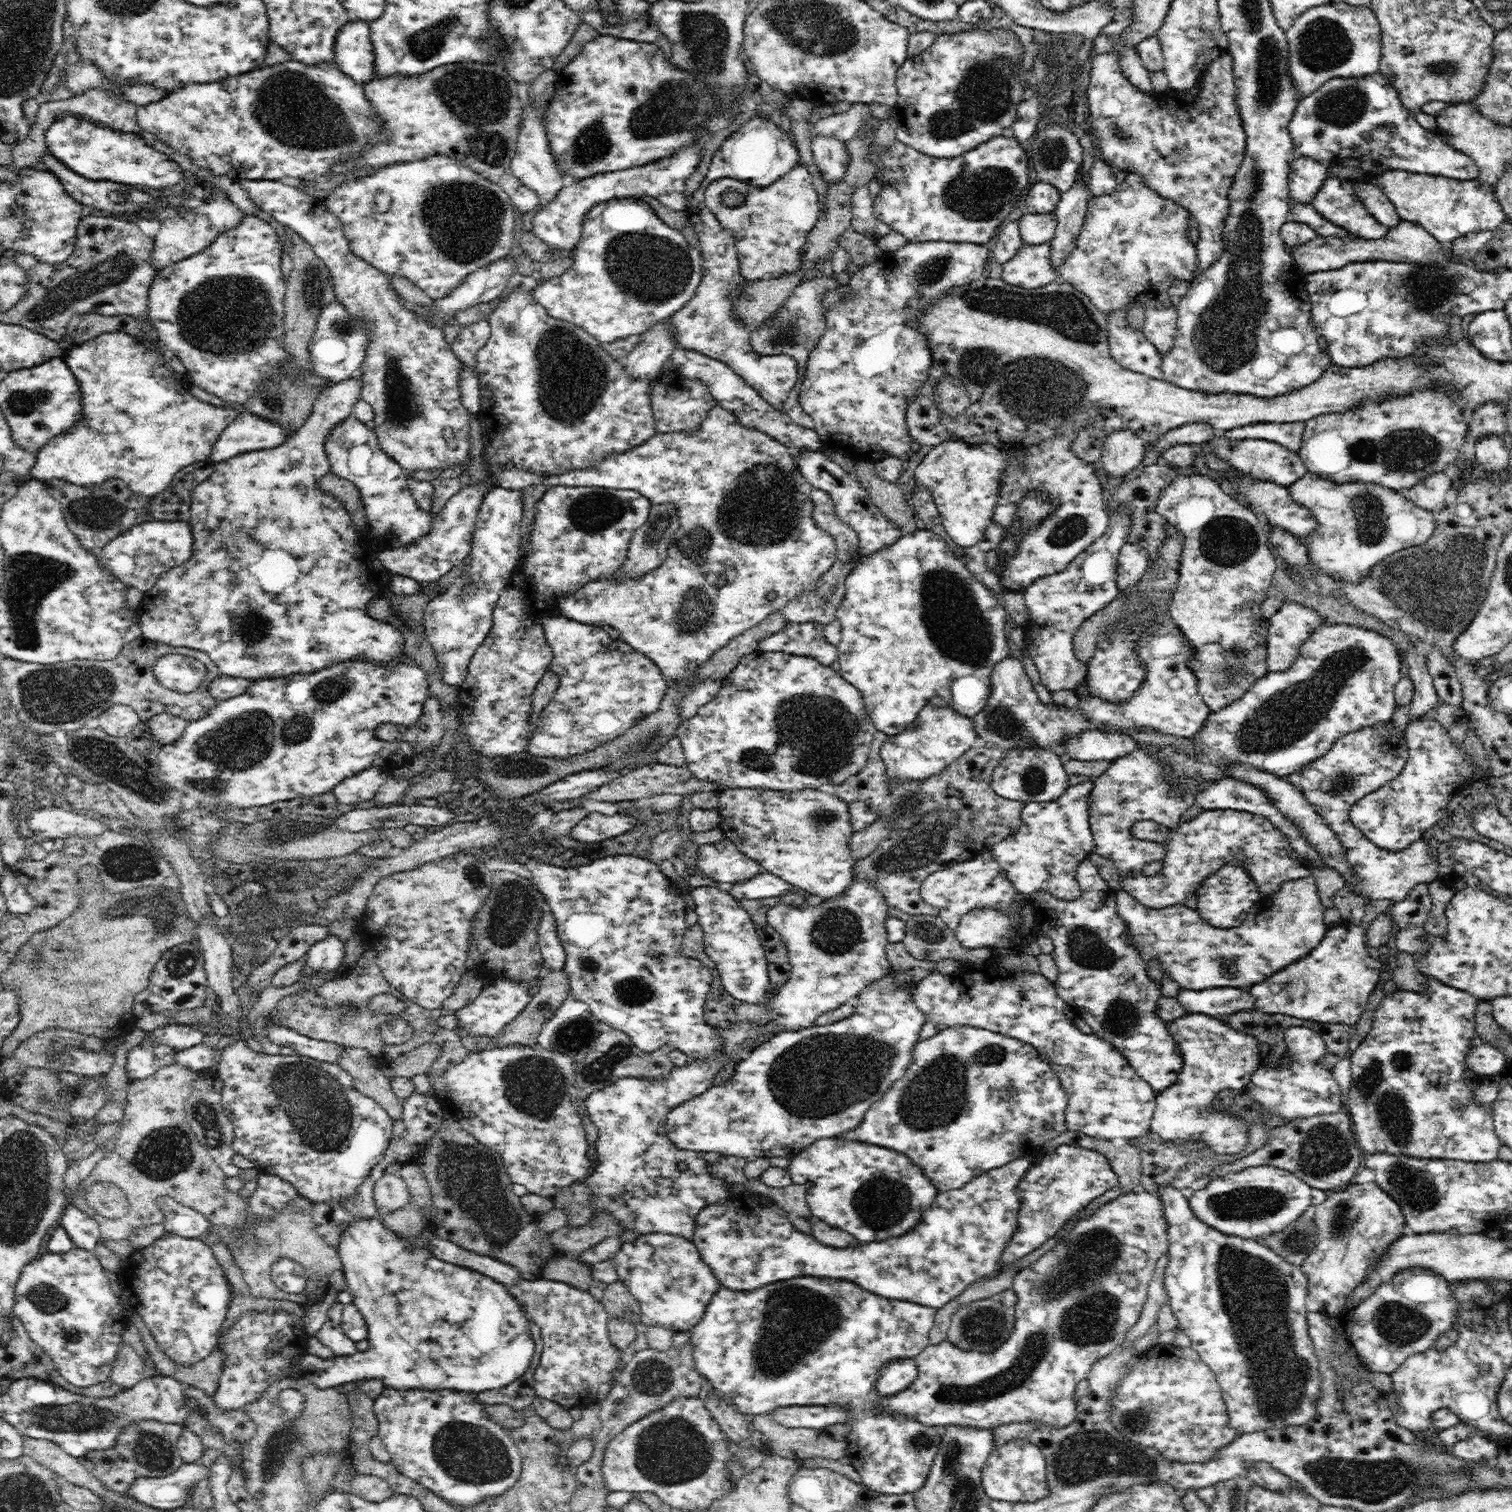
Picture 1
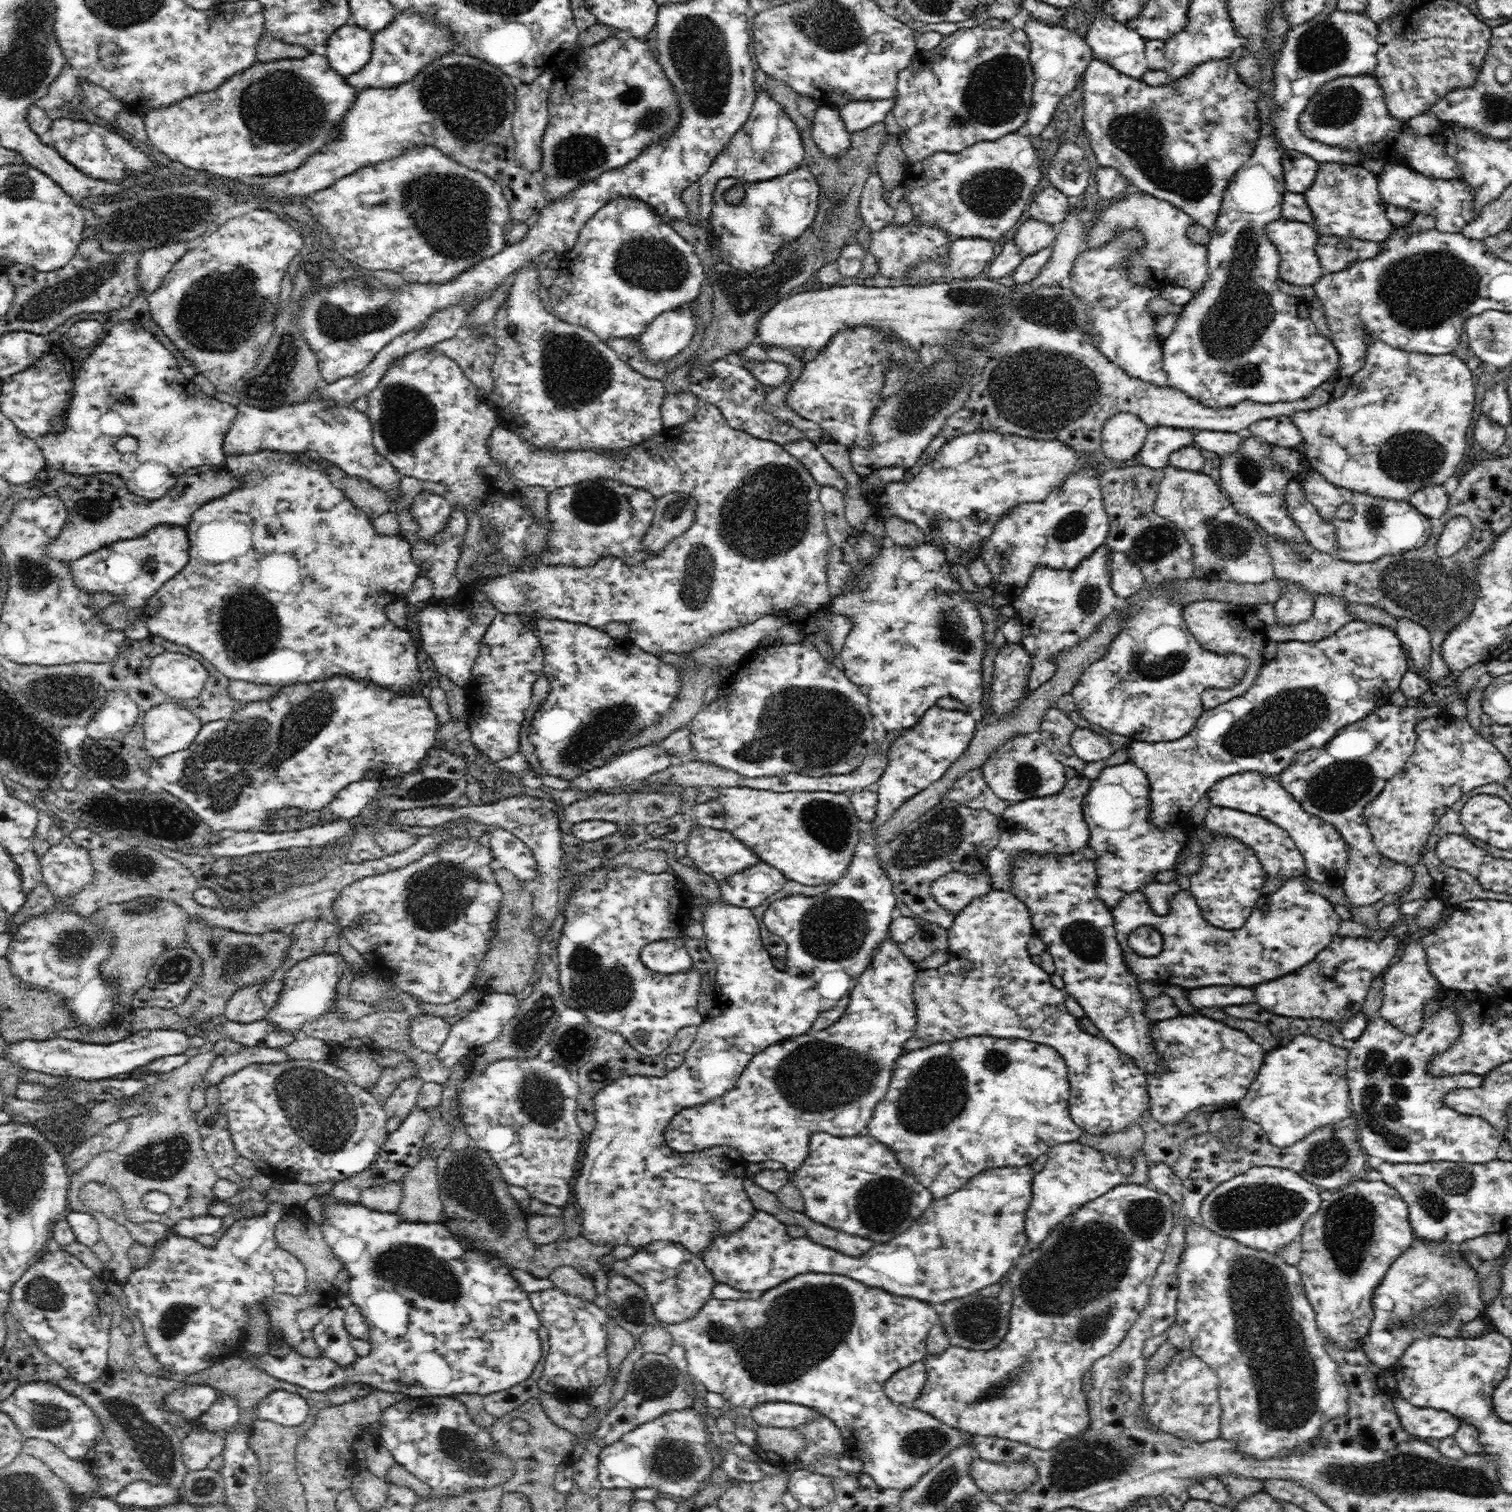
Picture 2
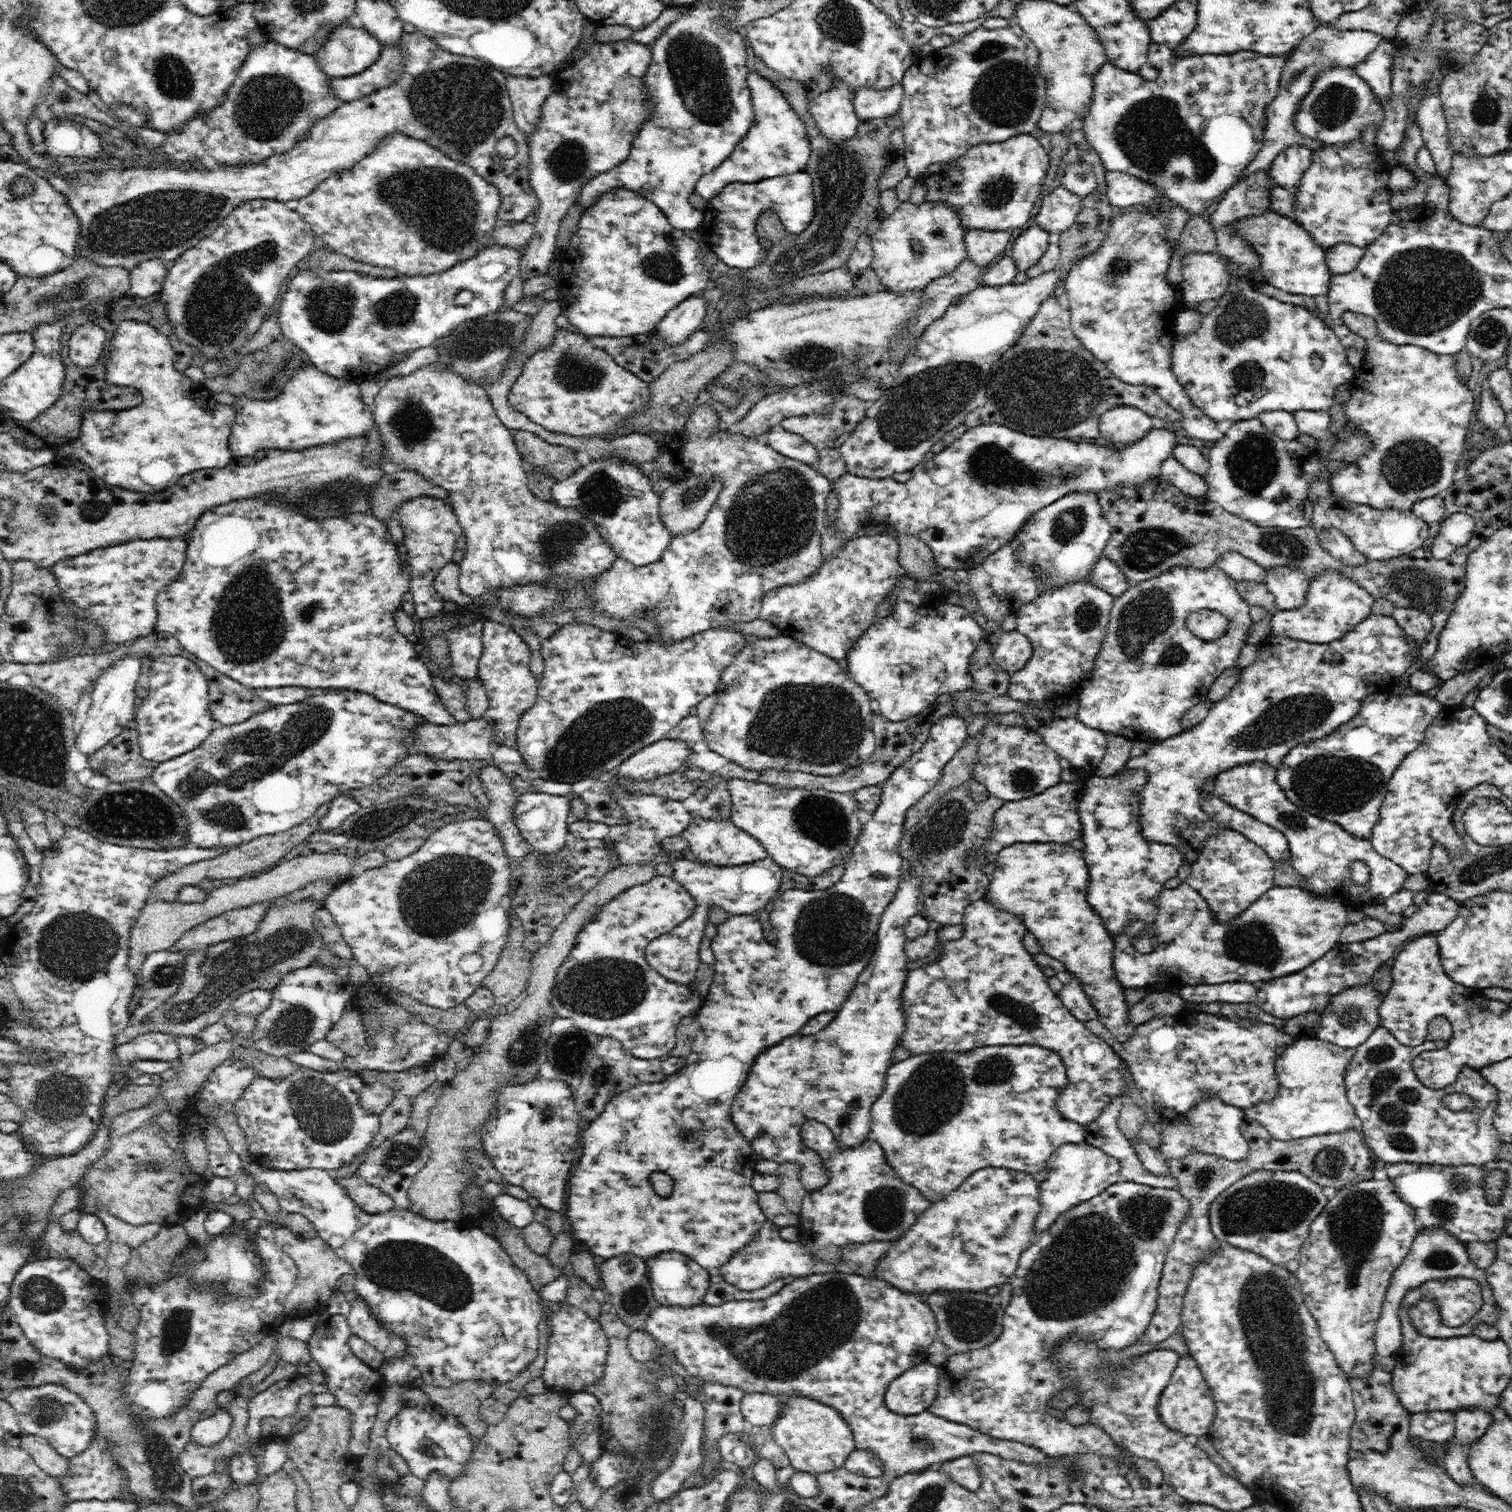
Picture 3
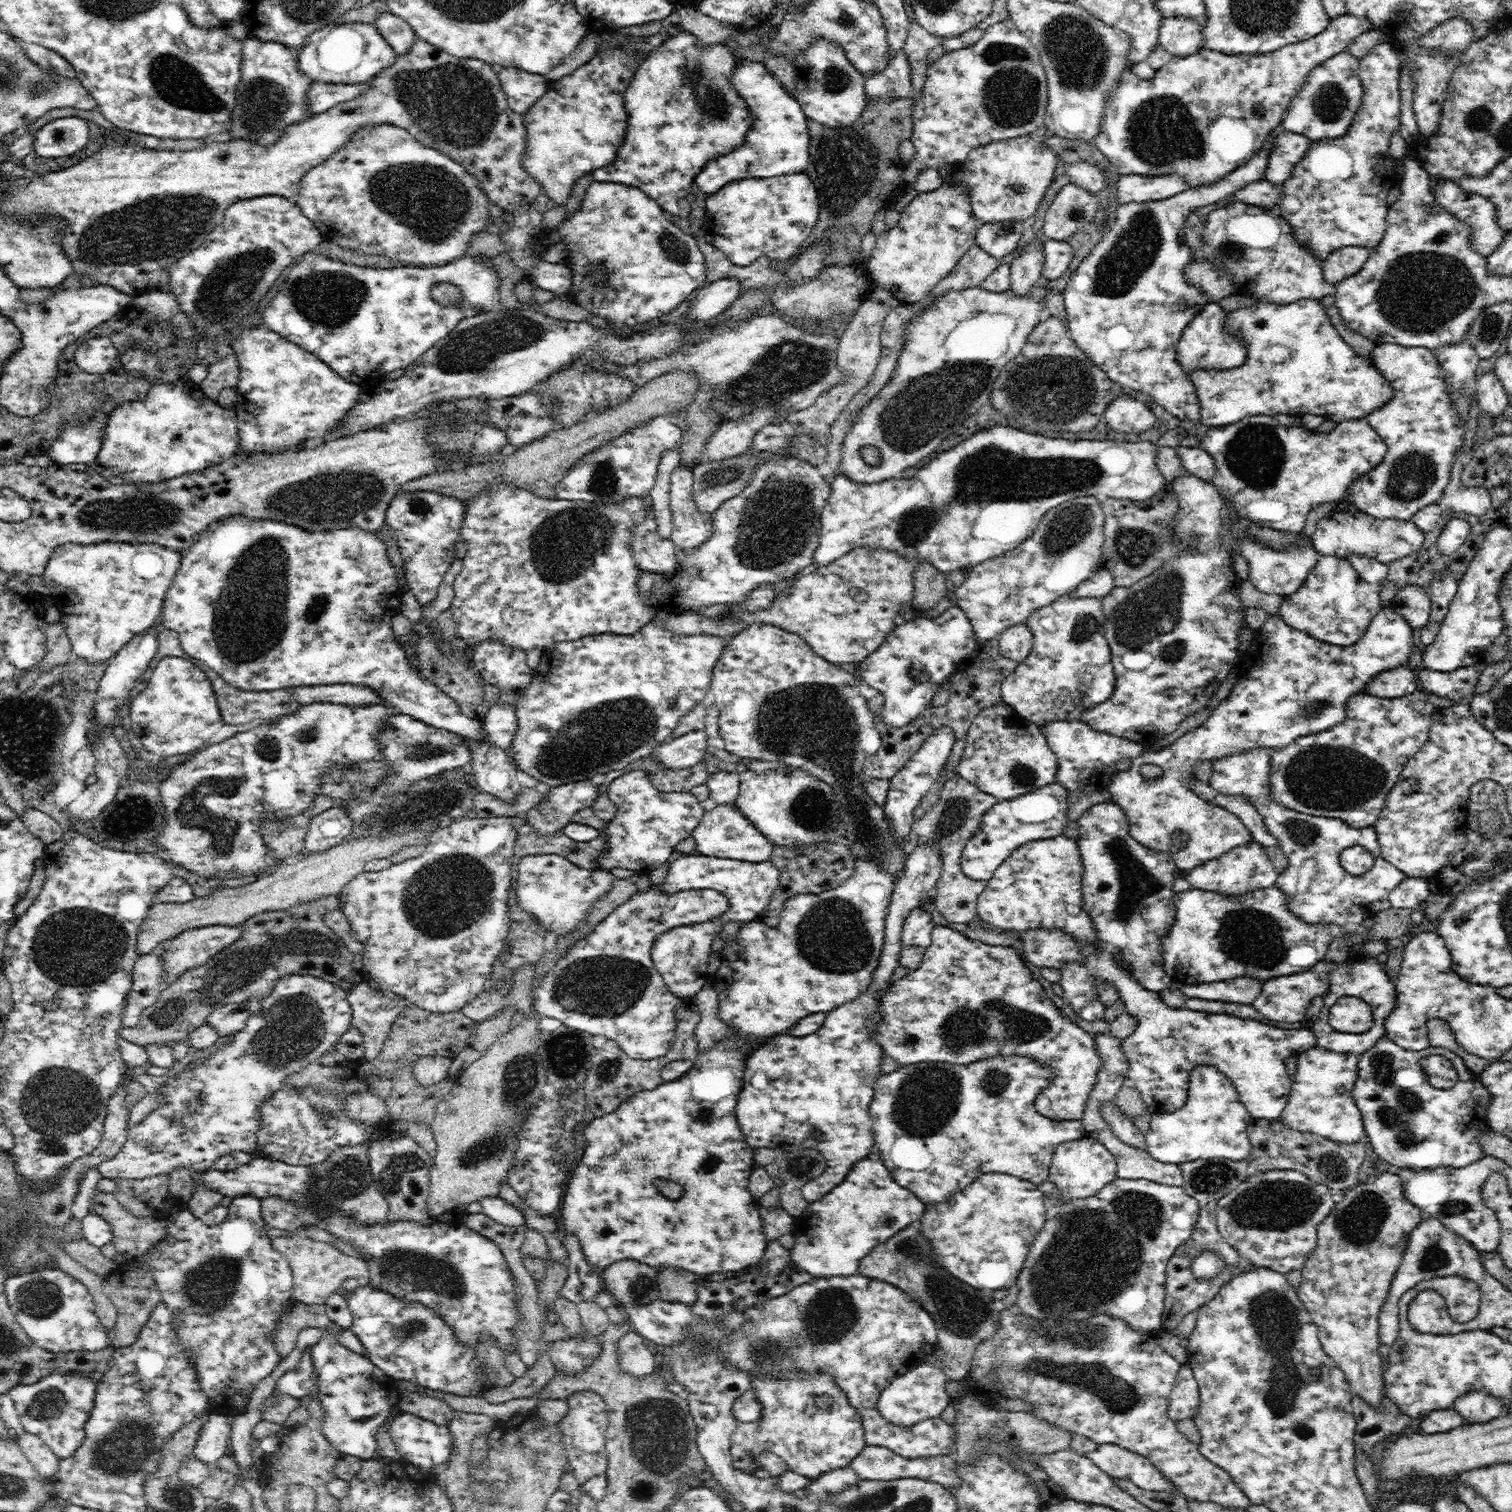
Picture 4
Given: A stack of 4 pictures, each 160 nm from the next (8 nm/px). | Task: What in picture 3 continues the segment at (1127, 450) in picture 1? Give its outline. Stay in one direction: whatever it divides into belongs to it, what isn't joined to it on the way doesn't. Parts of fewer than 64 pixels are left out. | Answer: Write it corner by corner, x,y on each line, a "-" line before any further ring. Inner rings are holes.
1118,406
1102,414
1099,434
1116,446
1122,447
1138,442
1155,424
1156,422
1139,408

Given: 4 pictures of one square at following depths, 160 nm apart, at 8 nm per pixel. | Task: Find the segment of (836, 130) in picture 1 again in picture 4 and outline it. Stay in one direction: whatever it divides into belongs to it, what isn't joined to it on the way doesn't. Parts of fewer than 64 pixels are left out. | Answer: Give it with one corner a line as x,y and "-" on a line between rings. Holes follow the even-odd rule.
898,50
882,72
866,77
864,82
866,102
906,98
912,96
912,92
910,64
903,50

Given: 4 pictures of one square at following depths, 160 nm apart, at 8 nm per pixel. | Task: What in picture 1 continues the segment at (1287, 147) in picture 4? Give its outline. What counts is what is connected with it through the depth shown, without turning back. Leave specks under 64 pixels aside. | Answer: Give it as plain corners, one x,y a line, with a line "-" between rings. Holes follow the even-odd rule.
1295,152
1288,175
1291,201
1308,204
1329,177
1328,163

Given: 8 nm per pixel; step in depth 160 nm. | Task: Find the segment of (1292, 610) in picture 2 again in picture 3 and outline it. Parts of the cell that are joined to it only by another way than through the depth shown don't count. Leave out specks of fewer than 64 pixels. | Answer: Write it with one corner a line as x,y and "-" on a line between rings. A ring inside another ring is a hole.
1288,565
1266,570
1263,580
1275,598
1278,611
1292,610
1303,605
1310,581
1305,571

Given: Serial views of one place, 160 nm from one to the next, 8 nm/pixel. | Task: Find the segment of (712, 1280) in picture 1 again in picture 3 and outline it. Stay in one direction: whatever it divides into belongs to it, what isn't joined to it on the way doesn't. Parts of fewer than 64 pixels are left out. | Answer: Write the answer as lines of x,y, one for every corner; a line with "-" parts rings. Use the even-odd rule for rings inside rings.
661,1253
646,1261
646,1275
650,1280
655,1300
662,1306
694,1306
703,1303
710,1288
710,1273
684,1254

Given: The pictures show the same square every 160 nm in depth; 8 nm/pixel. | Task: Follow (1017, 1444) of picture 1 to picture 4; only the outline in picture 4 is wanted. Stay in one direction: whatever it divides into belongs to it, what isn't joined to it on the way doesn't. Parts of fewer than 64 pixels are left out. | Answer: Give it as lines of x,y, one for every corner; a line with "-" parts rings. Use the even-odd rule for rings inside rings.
866,1445
860,1454
852,1460
850,1466
856,1471
860,1479
871,1481
895,1481
899,1478
921,1478
941,1484
952,1493
959,1487
959,1474
957,1473
958,1462
953,1455
940,1455
928,1458
906,1458
894,1451
876,1445

